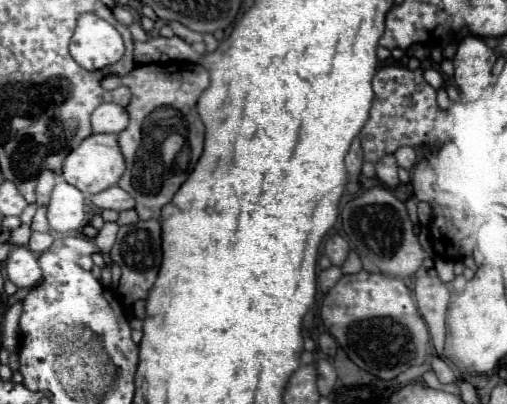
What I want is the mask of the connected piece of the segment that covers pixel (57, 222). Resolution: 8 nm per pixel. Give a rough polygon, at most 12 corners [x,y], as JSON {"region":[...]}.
{"region":[[59,181],[47,219],[53,231],[79,231],[85,195]]}

